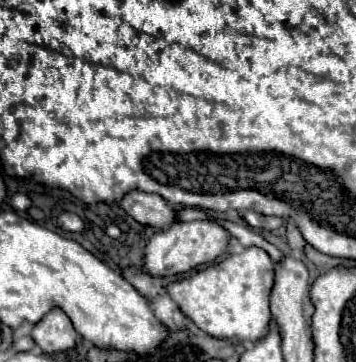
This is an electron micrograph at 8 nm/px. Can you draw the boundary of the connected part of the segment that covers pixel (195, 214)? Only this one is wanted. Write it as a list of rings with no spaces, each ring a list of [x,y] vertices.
[[[178,208],[176,212],[176,220],[204,220],[204,218],[208,216],[198,208]]]

